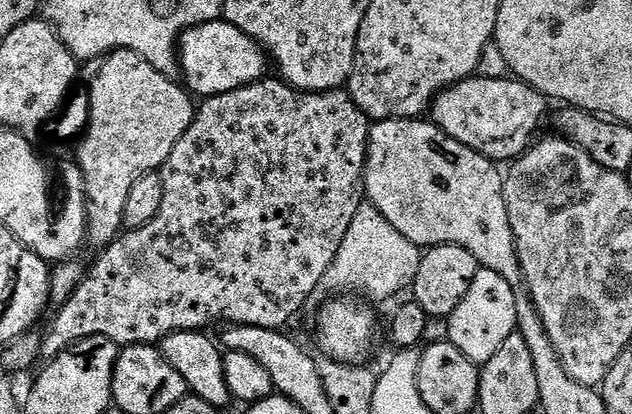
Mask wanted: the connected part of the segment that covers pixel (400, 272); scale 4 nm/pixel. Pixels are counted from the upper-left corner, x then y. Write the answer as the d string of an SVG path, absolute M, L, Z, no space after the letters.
M362 203L346 230L342 247L338 247L338 255L334 255L334 263L330 263L326 275L322 275L322 283L318 283L315 296L331 298L355 291L372 303L388 301L395 293L403 289L405 292L411 286L418 275L421 256L421 246L410 243L410 239L398 232L378 207Z

